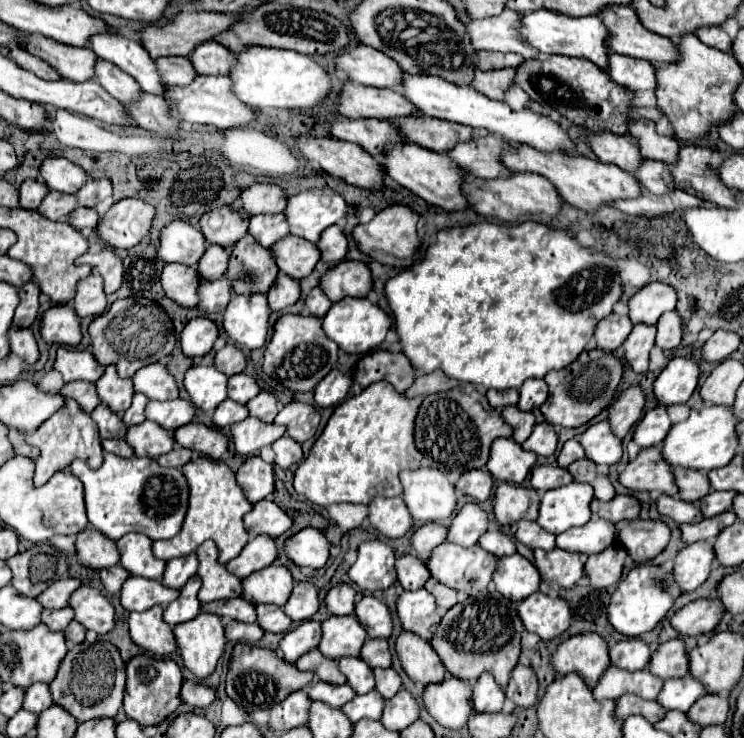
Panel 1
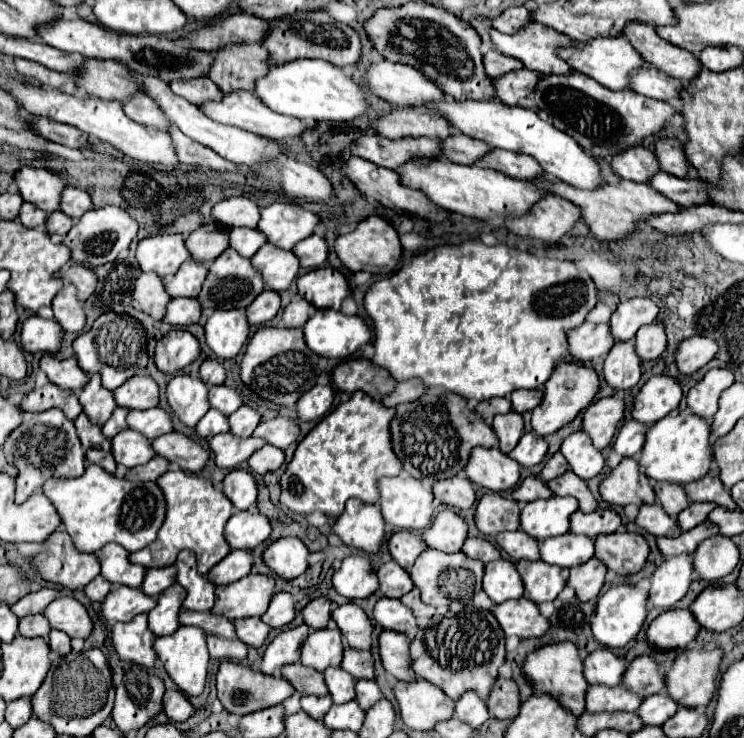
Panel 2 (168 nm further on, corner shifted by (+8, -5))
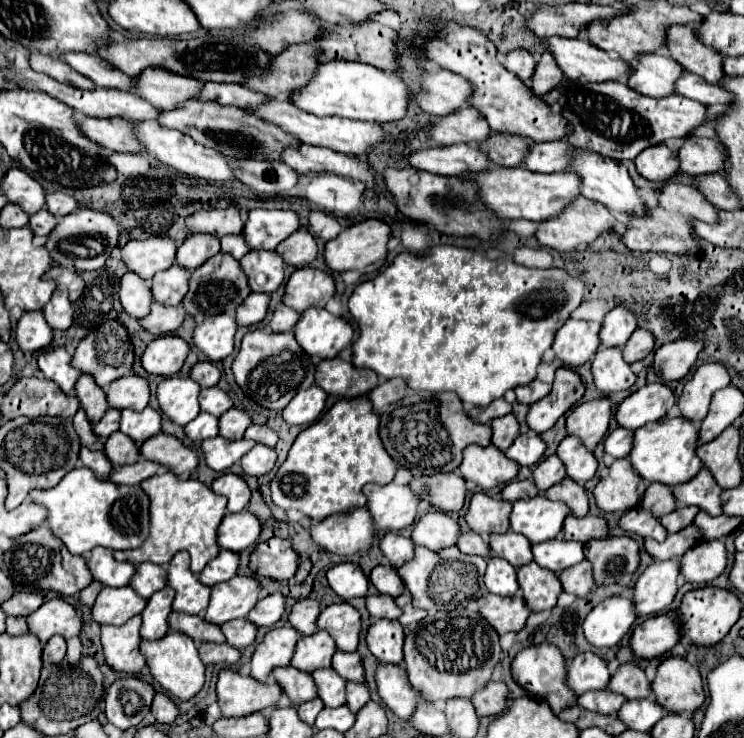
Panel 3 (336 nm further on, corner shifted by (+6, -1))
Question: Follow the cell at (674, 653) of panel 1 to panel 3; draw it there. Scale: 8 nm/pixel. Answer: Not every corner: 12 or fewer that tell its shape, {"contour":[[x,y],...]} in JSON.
{"contour":[[624,663],[608,689],[628,697],[652,695],[652,683],[636,663]]}

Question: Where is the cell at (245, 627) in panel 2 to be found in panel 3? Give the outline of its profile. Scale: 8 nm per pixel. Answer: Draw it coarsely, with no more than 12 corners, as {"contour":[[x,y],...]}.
{"contour":[[248,619],[222,625],[226,643],[238,649],[256,639],[256,625]]}

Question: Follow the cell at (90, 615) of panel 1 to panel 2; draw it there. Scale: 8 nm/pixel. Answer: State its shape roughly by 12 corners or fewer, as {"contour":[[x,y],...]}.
{"contour":[[74,597],[54,599],[44,617],[52,629],[86,639],[88,611]]}

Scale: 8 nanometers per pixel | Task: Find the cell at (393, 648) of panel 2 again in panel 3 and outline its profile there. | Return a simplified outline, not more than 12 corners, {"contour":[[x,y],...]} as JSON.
{"contour":[[374,621],[366,631],[380,663],[400,665],[404,631],[398,621]]}

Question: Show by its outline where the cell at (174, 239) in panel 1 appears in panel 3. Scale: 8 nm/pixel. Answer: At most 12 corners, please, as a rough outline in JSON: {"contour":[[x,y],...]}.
{"contour":[[170,237],[122,247],[130,271],[152,279],[176,261]]}

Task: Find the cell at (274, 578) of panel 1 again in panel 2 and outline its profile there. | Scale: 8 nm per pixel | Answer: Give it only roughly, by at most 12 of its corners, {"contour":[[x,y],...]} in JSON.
{"contour":[[246,575],[216,587],[212,613],[230,621],[262,615],[274,579]]}

